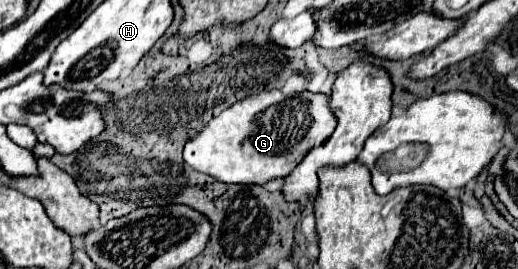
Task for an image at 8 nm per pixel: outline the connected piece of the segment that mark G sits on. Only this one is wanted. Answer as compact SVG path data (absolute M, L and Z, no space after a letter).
M281 90L259 92L215 116L185 144L183 160L221 182L265 184L291 174L313 146L323 144L333 134L335 126L337 118L331 114L327 94L303 90L289 98Z

